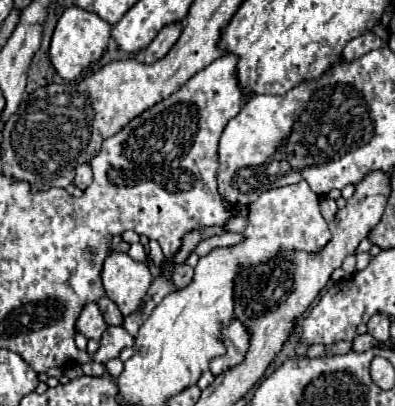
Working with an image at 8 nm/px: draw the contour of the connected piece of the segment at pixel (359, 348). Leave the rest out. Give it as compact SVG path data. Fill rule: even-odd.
M363 334L363 336L355 336L353 338L353 350L355 352L365 352L365 350L369 350L369 348L373 348L375 346L375 340L373 340L373 336L369 336L369 334Z

